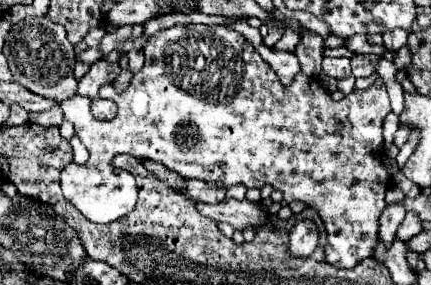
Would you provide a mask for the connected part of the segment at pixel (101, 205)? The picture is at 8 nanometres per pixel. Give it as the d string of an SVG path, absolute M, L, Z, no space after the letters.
M174 25L170 29L162 29L158 31L156 35L152 35L144 47L144 67L142 71L138 71L132 81L128 83L126 91L124 93L116 93L112 89L112 85L104 85L98 93L100 99L112 99L116 105L118 105L118 113L112 121L98 121L94 119L92 111L90 111L90 99L88 97L78 97L78 99L84 99L82 105L70 105L70 101L64 105L62 103L62 111L64 111L64 119L70 121L76 129L76 135L82 139L82 143L88 147L90 151L90 159L86 161L86 165L76 165L76 163L70 163L62 169L62 193L64 197L86 217L90 219L92 223L100 223L100 225L106 225L106 223L112 223L124 215L128 215L134 205L136 205L136 199L126 199L126 195L98 195L94 193L94 175L98 179L98 171L100 173L110 173L112 169L112 159L120 153L128 153L128 155L134 155L138 159L152 159L152 161L158 161L162 165L166 165L168 169L176 171L178 175L182 177L194 177L194 179L202 179L210 185L222 185L222 187L232 187L232 185L244 185L246 189L262 189L264 185L272 185L274 189L282 191L284 193L284 199L290 203L290 201L304 201L310 209L314 209L320 219L326 223L326 231L328 231L328 245L326 245L326 261L334 267L340 267L340 269L352 269L356 267L362 259L366 257L372 257L374 253L374 243L378 243L378 219L382 215L382 211L386 209L386 203L384 203L384 195L386 191L390 189L390 173L386 171L382 159L384 159L384 137L382 137L382 121L384 117L390 113L390 99L388 99L388 93L386 93L386 85L384 81L378 77L374 81L374 85L366 91L354 91L350 95L346 95L342 101L334 101L328 93L328 89L320 83L320 79L316 77L310 77L310 75L304 75L304 73L298 73L292 81L290 87L284 87L278 79L278 75L274 73L274 69L270 65L266 65L266 61L262 61L262 57L256 53L256 49L240 35L236 33L234 29L230 27L220 27L220 25Z

